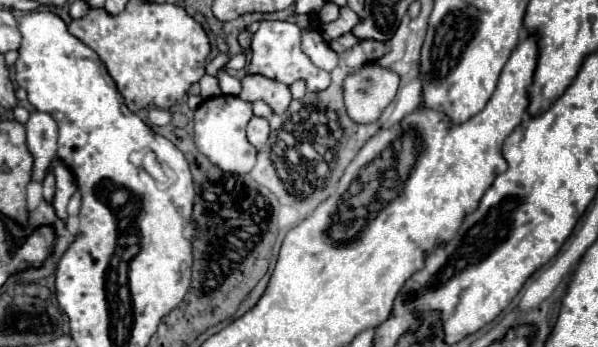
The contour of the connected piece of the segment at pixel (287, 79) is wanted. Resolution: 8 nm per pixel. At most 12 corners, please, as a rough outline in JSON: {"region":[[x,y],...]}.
{"region":[[261,21],[249,73],[321,91],[331,77],[301,51],[301,29]]}

